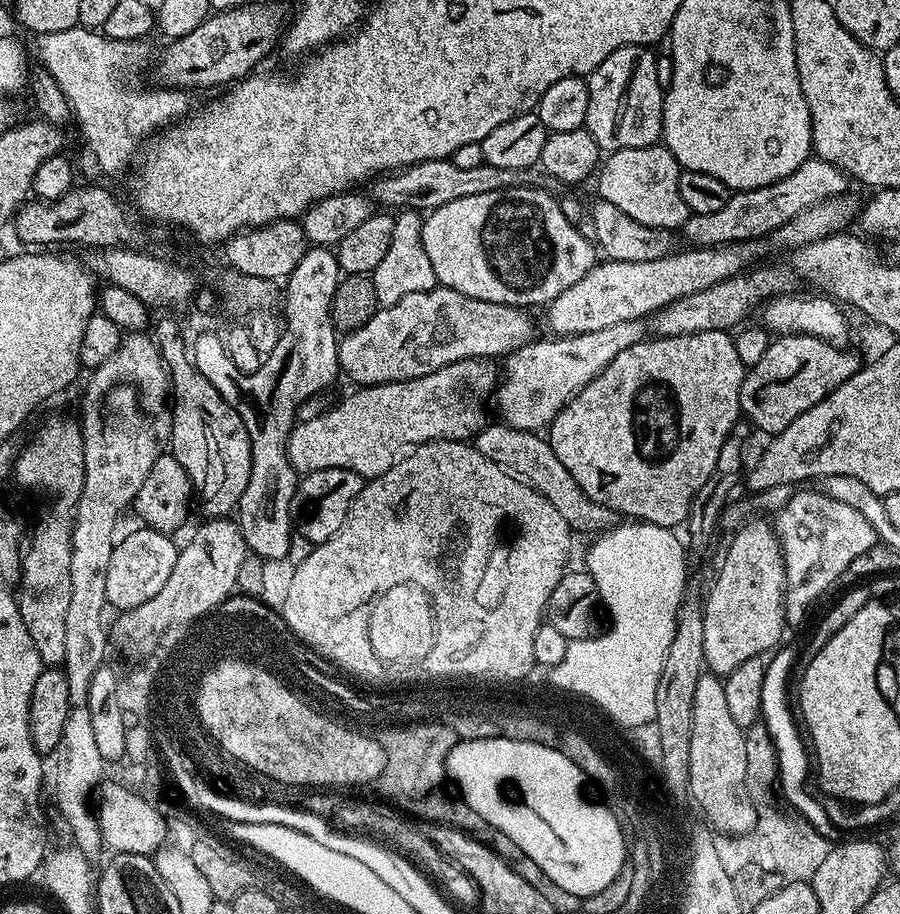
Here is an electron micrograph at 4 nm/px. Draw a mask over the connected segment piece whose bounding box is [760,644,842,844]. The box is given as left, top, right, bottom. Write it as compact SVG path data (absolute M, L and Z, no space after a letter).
M781 645L770 657L767 664L765 681L762 682L762 710L760 711L761 721L770 731L770 736L774 739L775 752L778 754L779 787L782 786L782 796L786 804L797 811L805 818L818 834L824 836L831 843L837 843L842 836L842 830L834 826L826 814L824 805L804 788L808 776L808 764L810 768L810 754L804 739L800 736L799 728L793 707L788 704L788 684L790 685L793 666L799 656L799 645Z

